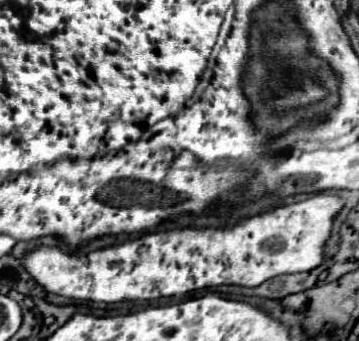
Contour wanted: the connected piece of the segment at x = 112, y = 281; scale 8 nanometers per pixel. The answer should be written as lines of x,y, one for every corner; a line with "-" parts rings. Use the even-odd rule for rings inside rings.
326,192
310,194
303,202
289,204
285,208
277,208
249,220
235,224
233,228
205,228
205,230
171,230
171,232
155,232
145,234
135,240
127,240
121,246
111,246
107,250
91,252
91,254
69,254
63,248
45,248
39,246
23,258
23,266
27,272
47,290
73,300
93,300
93,302
152,301
162,297
182,298
193,290
207,289
207,286
221,284
237,284
243,287
257,287
265,280
279,274
295,274
309,272
325,262
323,244
329,238
333,216
341,210
341,200

